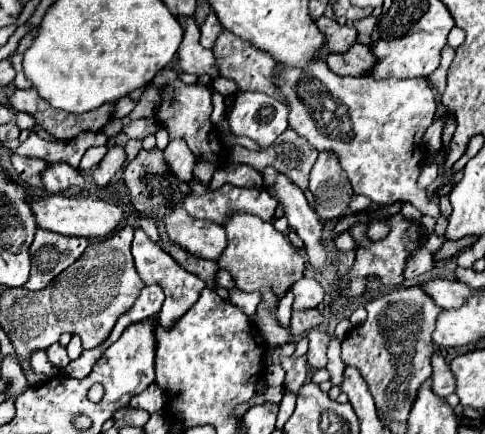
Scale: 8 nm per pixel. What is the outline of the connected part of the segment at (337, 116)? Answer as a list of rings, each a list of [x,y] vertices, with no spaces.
[[[315,58],[305,70],[287,68],[277,64],[277,82],[281,82],[281,94],[289,106],[289,126],[305,136],[317,150],[331,150],[337,154],[341,168],[349,174],[355,194],[369,196],[379,206],[391,206],[395,202],[411,202],[421,214],[439,218],[439,206],[431,204],[427,190],[417,186],[423,162],[425,162],[425,144],[423,134],[435,120],[437,102],[427,78],[353,78],[333,74],[323,58]]]

